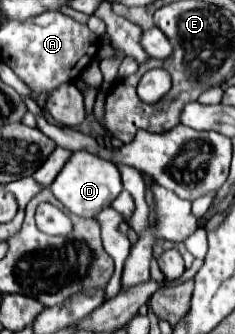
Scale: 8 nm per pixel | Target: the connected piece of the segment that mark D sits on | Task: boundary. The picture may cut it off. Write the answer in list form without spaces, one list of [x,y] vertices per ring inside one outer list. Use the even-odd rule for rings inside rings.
[[[76,151],[76,153],[72,153],[72,157],[66,161],[64,169],[58,173],[54,183],[50,185],[50,191],[72,215],[78,215],[82,219],[92,219],[102,209],[110,207],[110,203],[120,195],[122,179],[112,161],[106,161],[106,159],[86,153],[86,151]]]

